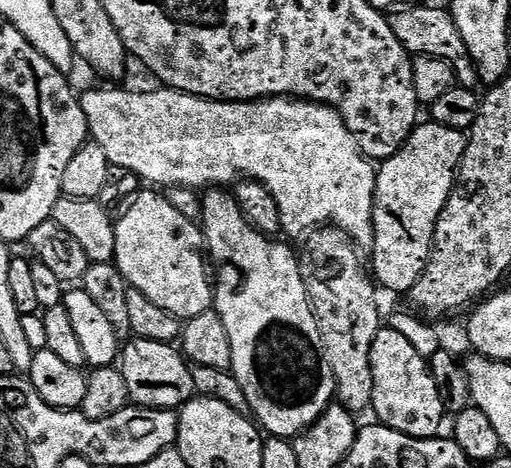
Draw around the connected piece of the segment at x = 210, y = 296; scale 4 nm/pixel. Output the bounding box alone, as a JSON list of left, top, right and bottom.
[114,193,214,320]

